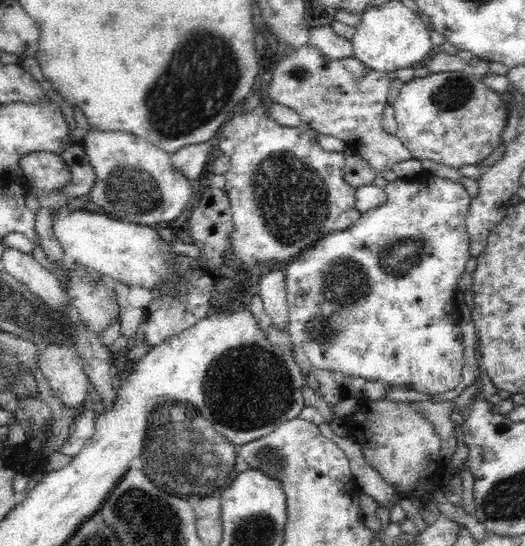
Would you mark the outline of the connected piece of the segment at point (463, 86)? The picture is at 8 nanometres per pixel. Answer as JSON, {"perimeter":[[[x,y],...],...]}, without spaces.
{"perimeter":[[[445,71],[414,78],[405,83],[393,103],[396,136],[413,158],[435,161],[449,167],[475,165],[489,157],[501,143],[508,108],[506,100],[468,71]]]}

